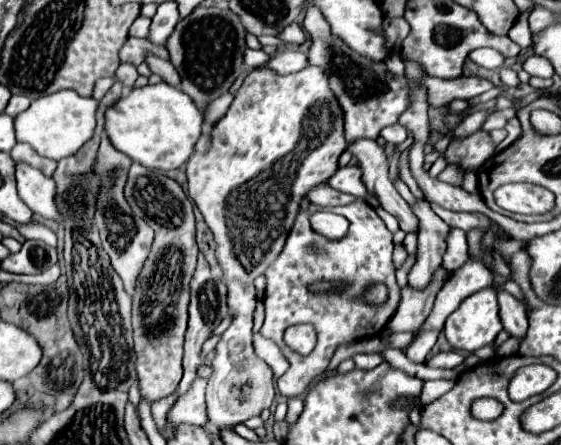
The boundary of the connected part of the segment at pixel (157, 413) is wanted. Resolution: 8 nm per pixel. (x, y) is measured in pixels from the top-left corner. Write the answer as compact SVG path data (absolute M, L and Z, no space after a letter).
M178 392L163 398L162 400L157 400L153 402L151 405L151 413L153 419L156 419L156 425L159 428L164 428L164 424L166 424L166 416L168 410L173 406L176 399L180 396Z

